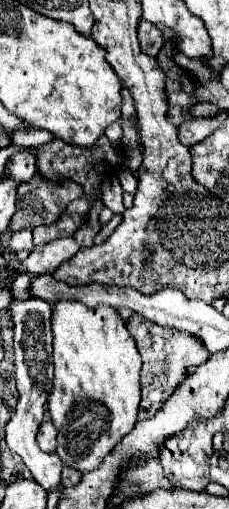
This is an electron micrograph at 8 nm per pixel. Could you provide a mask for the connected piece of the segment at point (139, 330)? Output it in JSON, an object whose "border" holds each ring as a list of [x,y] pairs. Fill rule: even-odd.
{"border":[[[133,314],[127,320],[127,330],[137,342],[139,354],[143,356],[143,368],[141,368],[141,390],[143,400],[139,404],[139,420],[153,418],[157,410],[165,404],[165,400],[173,394],[177,384],[181,384],[187,376],[187,370],[193,366],[199,366],[209,358],[209,352],[203,348],[201,340],[197,336],[173,330],[173,328],[161,328],[139,314]]]}

